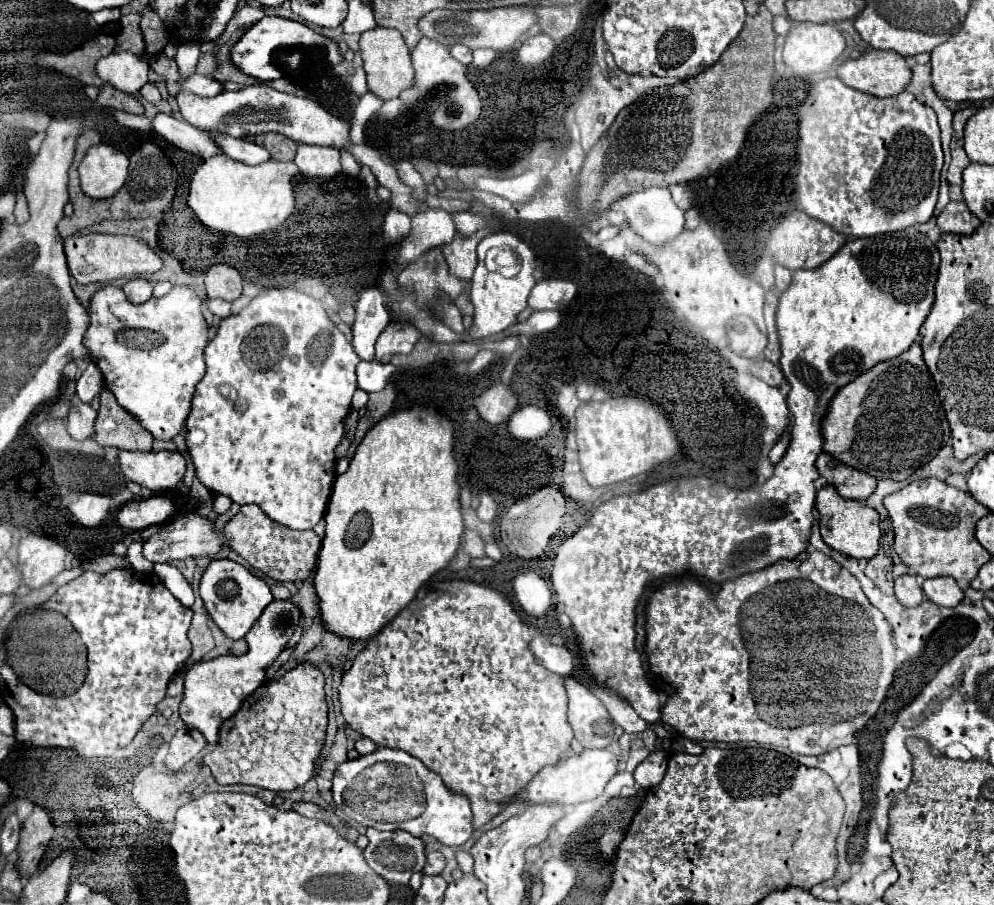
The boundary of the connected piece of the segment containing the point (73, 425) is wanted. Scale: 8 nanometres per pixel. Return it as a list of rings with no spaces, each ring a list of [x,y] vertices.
[[[77,395],[71,399],[71,409],[69,409],[69,415],[67,415],[67,431],[73,439],[77,441],[83,441],[87,437],[91,437],[95,431],[93,431],[93,423],[95,423],[95,417],[97,417],[97,411],[83,403]]]

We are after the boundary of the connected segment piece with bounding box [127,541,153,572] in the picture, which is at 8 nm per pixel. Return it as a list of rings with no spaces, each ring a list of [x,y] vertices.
[[[135,541],[133,545],[129,545],[129,553],[127,553],[127,557],[129,557],[133,570],[139,572],[151,572],[153,570],[153,564],[141,555],[141,545],[137,545],[137,543],[139,543],[139,541]]]

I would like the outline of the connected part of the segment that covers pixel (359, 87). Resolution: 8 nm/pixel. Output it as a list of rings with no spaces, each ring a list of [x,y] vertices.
[[[361,67],[355,71],[355,75],[353,75],[351,83],[349,83],[349,89],[351,89],[357,97],[361,97],[361,95],[367,93],[367,77],[365,77],[365,71],[363,71]]]

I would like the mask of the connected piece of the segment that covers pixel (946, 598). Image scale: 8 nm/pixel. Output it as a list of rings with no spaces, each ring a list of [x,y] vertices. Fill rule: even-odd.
[[[953,577],[925,579],[923,591],[939,607],[957,607],[965,597]]]

